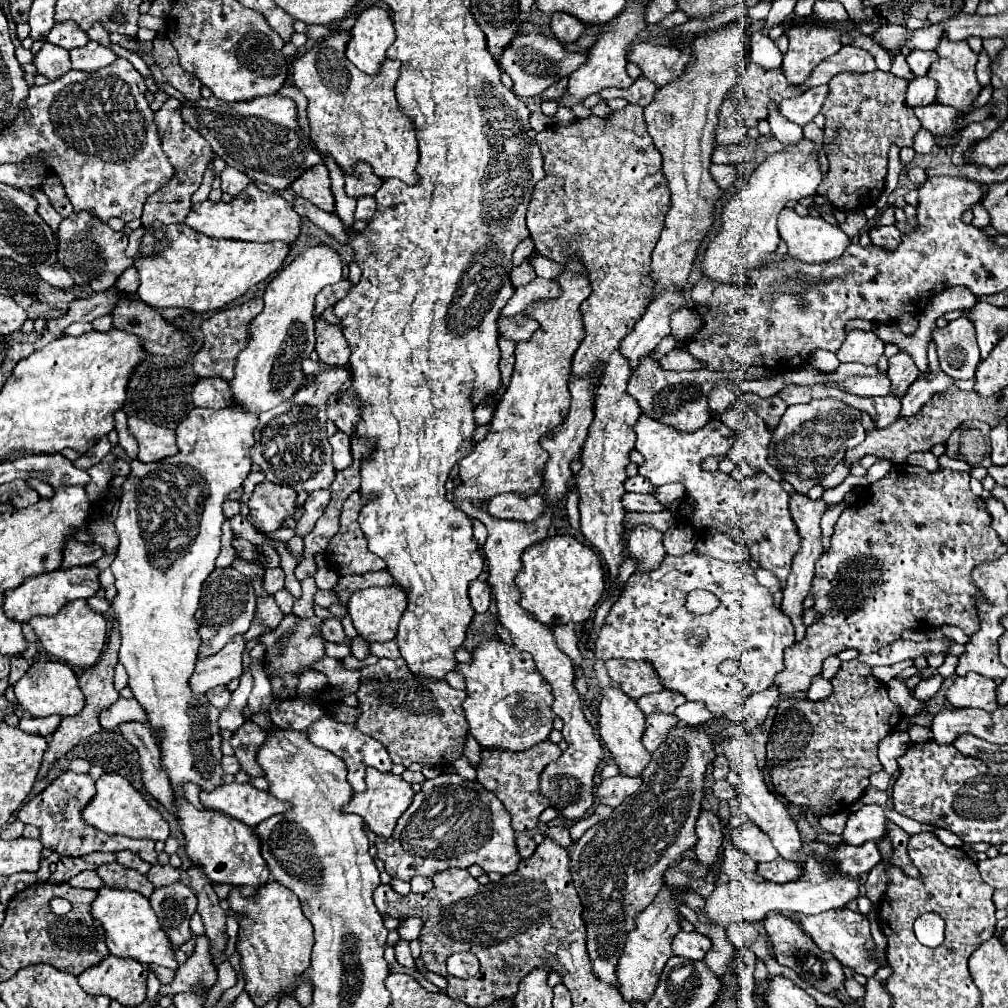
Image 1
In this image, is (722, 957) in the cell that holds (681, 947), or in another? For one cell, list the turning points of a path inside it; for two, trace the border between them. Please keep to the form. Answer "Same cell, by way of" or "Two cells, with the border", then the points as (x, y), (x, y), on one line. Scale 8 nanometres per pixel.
Two cells, with the border (696, 930), (710, 937), (713, 943), (712, 949), (710, 949), (710, 952), (706, 955), (706, 958), (704, 960)

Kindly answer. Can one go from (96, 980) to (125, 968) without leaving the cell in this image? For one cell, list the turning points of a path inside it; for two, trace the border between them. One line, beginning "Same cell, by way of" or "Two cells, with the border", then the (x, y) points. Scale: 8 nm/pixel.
Same cell, by way of (99, 984)

